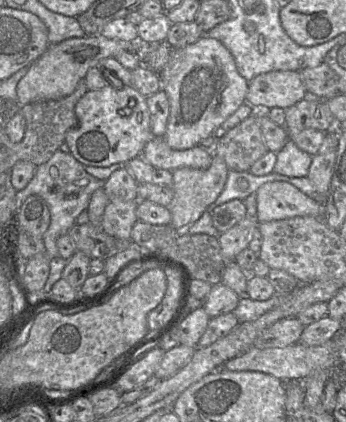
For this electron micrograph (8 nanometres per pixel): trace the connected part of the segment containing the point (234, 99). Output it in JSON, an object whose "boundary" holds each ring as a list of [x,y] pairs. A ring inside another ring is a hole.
{"boundary":[[[206,35],[193,44],[173,48],[157,75],[170,104],[167,128],[162,138],[175,150],[199,145],[246,102],[249,81],[240,74],[230,51],[220,41]]]}

